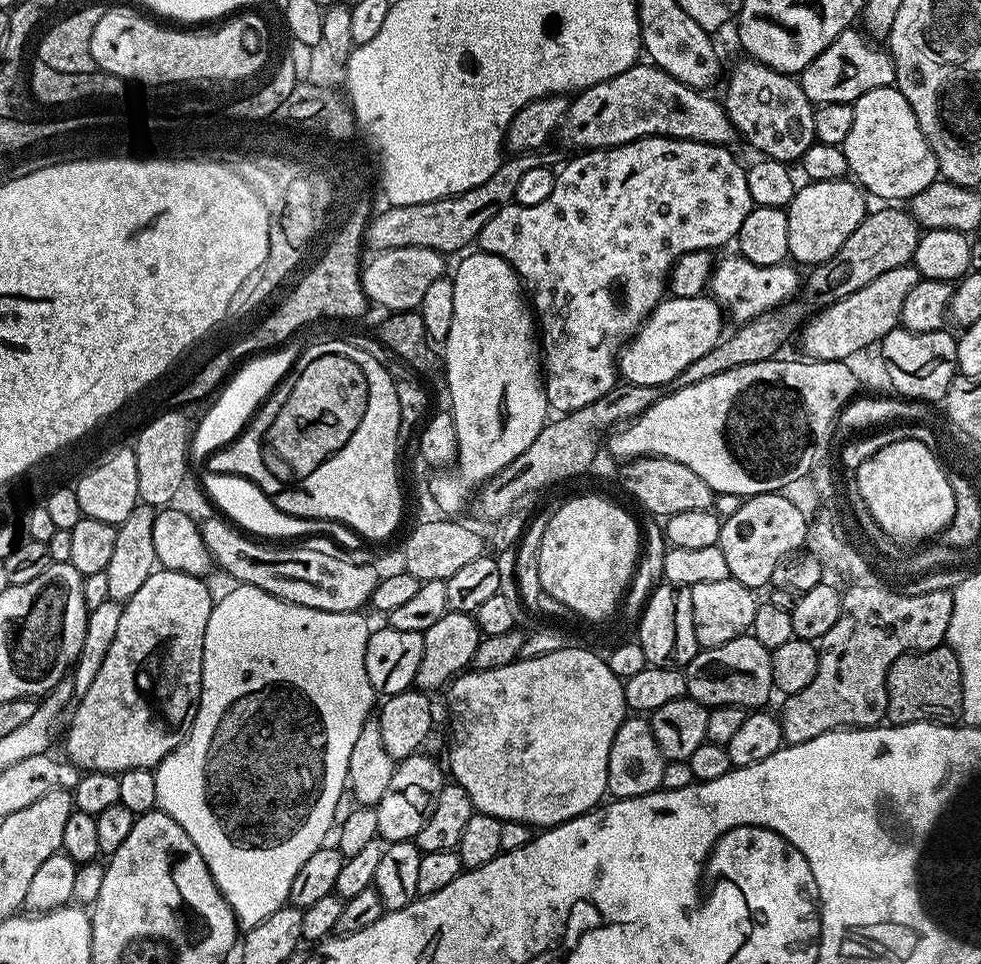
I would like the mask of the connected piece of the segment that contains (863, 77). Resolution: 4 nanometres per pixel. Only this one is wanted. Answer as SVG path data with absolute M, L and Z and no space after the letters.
M850 26L838 34L838 38L834 38L834 42L799 73L800 86L814 105L852 104L870 90L895 85L896 62L892 59L892 53L883 47L871 48L867 40L869 37L860 32L855 32L855 27Z

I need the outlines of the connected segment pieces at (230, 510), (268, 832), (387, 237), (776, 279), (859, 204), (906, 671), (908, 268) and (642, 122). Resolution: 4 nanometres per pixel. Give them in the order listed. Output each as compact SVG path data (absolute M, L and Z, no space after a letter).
M205 472L200 479L202 479L207 494L221 511L219 513L249 535L275 540L274 538L298 538L310 534L324 534L338 542L348 552L356 550L364 544L363 537L336 520L306 519L302 516L288 515L284 511L278 510L265 492L256 483L250 482L244 476Z
M237 583L224 597L217 599L212 606L210 622L206 626L204 639L204 661L202 662L202 682L200 683L200 702L190 721L183 741L157 764L154 771L158 794L156 802L159 811L170 814L186 834L198 846L218 890L226 898L236 916L236 923L247 930L258 926L274 910L285 907L289 903L290 886L294 886L294 877L298 870L319 848L325 847L328 831L333 831L337 823L336 807L340 804L340 795L345 795L349 783L348 767L350 766L350 750L354 750L354 741L362 726L373 715L372 699L374 693L370 686L370 678L366 678L366 648L370 633L370 625L363 611L327 612L314 610L306 606L288 604L284 600L271 596L269 592L258 590L249 584Z
M536 154L513 155L508 158L512 160L505 159L498 171L489 180L482 182L482 186L474 186L460 196L414 206L388 206L385 207L385 212L377 211L364 229L365 245L369 249L372 247L373 253L402 246L426 246L445 254L467 249L467 244L479 237L482 226L486 226L486 222L490 222L490 218L494 218L494 214L515 197L522 174L531 168L541 167L542 160L538 157Z
M733 254L724 261L717 263L712 270L710 281L710 295L718 301L729 317L738 320L736 322L747 322L755 320L756 317L781 306L787 305L793 299L792 296L802 288L802 276L795 272L797 269L791 263L775 264L774 266L758 266L750 262L745 256Z
M852 178L814 180L805 185L805 188L804 185L797 187L786 209L790 222L788 254L797 265L819 266L834 258L834 254L842 250L842 242L846 242L846 238L850 238L850 234L854 234L856 227L863 222L866 193Z
M951 647L925 652L905 652L888 667L889 725L931 720L934 724L956 724L964 710L964 681L960 679L960 659Z
M906 263L894 270L886 270L886 274L878 274L878 278L862 286L862 290L821 307L803 327L803 355L809 360L847 361L852 358L848 356L862 351L867 344L875 345L901 323L900 315L906 306L906 298L921 279L919 270L911 263Z
M637 62L622 74L610 78L606 84L595 84L582 88L571 97L564 121L558 129L558 140L572 150L591 150L593 148L617 148L644 136L672 136L676 140L697 140L707 144L731 145L738 133L727 116L727 110L719 99L711 100L707 91L691 88L678 78L666 74L651 62Z

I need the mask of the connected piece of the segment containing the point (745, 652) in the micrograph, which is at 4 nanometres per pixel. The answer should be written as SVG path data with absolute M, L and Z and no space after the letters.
M750 634L730 638L722 646L701 648L695 658L683 669L686 678L686 693L705 708L711 710L718 706L738 706L745 710L760 710L771 696L772 687L772 653L762 646L758 638Z

